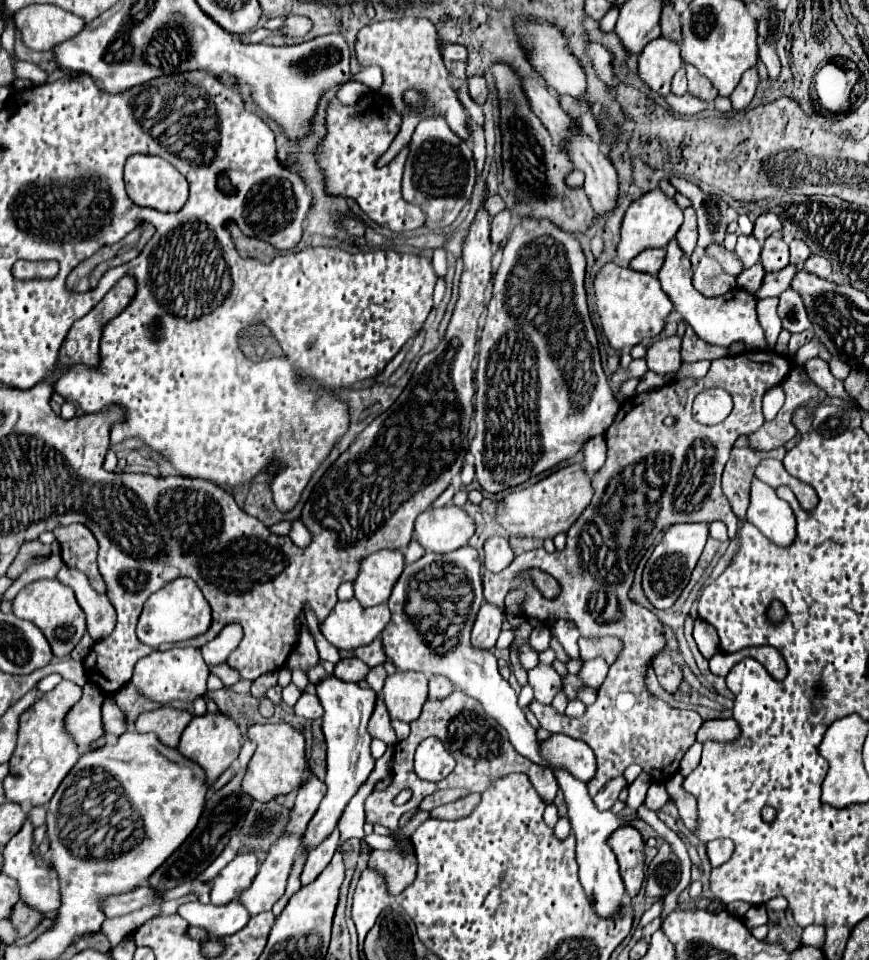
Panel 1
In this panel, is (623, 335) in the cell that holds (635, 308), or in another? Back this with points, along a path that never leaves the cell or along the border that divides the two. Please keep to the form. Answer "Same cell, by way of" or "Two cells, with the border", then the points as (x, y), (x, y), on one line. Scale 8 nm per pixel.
Same cell, by way of (636, 322)

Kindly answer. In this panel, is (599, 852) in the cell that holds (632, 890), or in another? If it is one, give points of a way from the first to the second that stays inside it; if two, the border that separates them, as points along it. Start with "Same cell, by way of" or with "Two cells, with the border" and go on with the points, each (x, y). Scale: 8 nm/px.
Two cells, with the border (626, 898), (619, 864), (616, 855), (608, 846), (607, 839), (620, 826), (629, 825)

